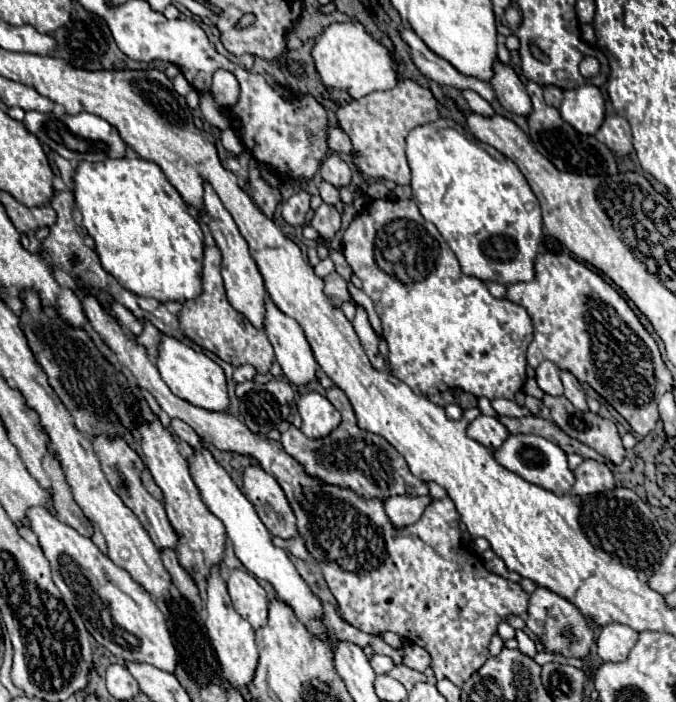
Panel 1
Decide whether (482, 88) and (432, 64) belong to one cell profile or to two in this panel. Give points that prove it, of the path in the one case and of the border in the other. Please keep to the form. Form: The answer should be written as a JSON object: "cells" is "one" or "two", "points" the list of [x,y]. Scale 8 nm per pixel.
{"cells":"one","points":[[448,78]]}

